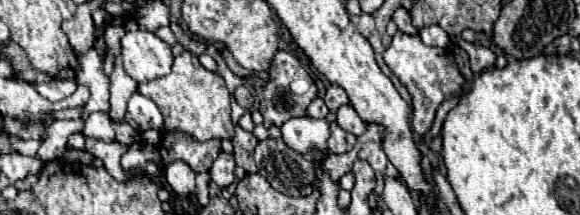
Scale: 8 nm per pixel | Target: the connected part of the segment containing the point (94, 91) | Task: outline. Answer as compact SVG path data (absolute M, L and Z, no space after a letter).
M89 49L85 55L79 57L77 83L87 85L91 91L91 97L83 107L83 119L93 111L107 111L107 107L109 107L109 77L105 75L103 61L95 53L95 49Z

